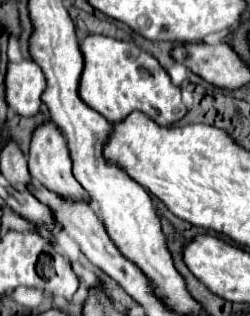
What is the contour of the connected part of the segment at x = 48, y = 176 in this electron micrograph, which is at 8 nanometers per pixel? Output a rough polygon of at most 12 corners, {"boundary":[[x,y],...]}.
{"boundary":[[54,125],[34,131],[28,169],[66,201],[90,195],[72,175],[66,141]]}

